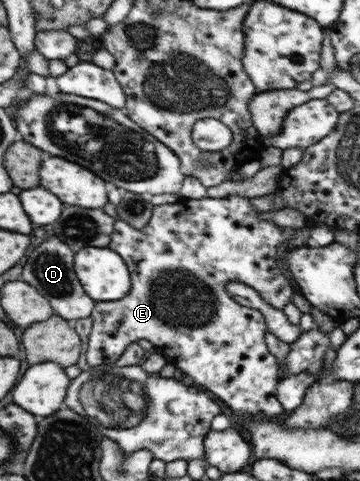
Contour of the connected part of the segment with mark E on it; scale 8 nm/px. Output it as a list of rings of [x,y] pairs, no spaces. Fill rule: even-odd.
[[[230,195],[223,198],[206,196],[196,200],[180,198],[179,201],[173,204],[155,205],[150,221],[142,229],[136,229],[120,218],[116,218],[112,235],[110,235],[111,240],[107,248],[122,256],[131,275],[131,288],[127,296],[116,302],[96,302],[91,315],[93,319],[92,331],[87,339],[87,365],[95,369],[110,367],[124,355],[126,347],[132,345],[132,343],[137,343],[141,339],[145,339],[154,344],[154,348],[167,359],[168,363],[172,363],[176,368],[179,368],[194,379],[196,384],[201,386],[204,391],[221,405],[227,406],[232,411],[232,415],[237,415],[240,419],[267,419],[284,412],[285,410],[281,407],[276,395],[277,386],[280,384],[282,377],[279,375],[278,359],[270,354],[265,343],[267,324],[264,314],[257,309],[252,309],[248,306],[240,305],[240,302],[236,302],[227,292],[226,285],[226,283],[231,281],[248,284],[248,287],[254,288],[265,302],[268,302],[276,309],[282,310],[288,302],[292,301],[292,286],[286,276],[282,274],[280,268],[278,268],[275,257],[280,243],[289,241],[293,231],[296,229],[282,228],[270,220],[258,220],[256,213],[258,211],[254,209],[248,198]]]

